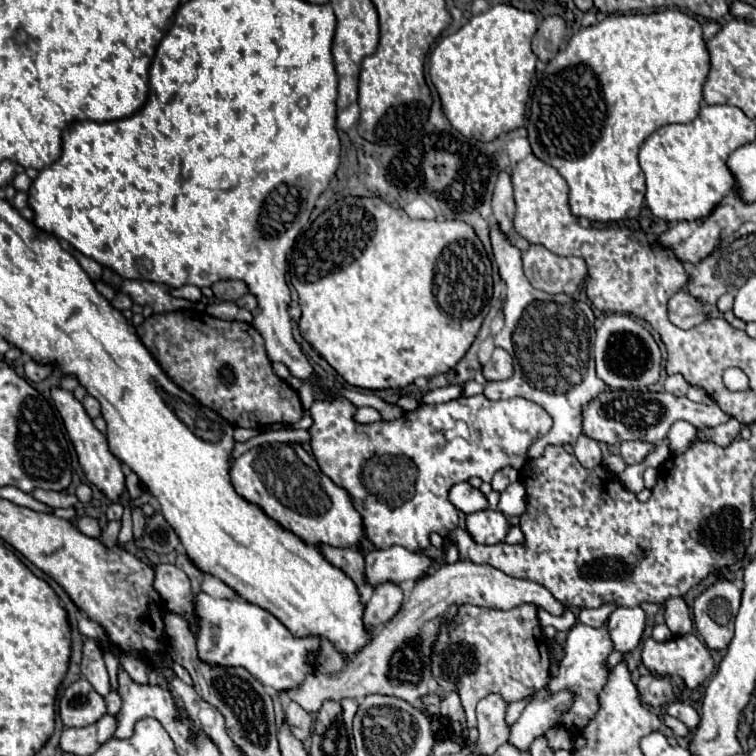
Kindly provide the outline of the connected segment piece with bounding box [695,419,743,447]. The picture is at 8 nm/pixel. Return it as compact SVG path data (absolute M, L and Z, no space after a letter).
M729 419L727 423L711 427L711 429L697 429L697 439L695 441L713 441L719 447L727 447L733 439L739 437L741 427L743 425L737 419Z

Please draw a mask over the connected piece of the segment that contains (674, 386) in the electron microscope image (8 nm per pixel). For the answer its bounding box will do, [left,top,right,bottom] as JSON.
[665,375,689,397]

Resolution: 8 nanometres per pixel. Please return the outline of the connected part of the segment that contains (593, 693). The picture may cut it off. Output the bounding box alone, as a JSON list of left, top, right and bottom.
[547,623,613,735]

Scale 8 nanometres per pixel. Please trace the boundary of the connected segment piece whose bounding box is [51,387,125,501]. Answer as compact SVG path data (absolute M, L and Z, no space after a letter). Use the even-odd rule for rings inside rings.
M51 387L51 397L55 401L55 407L57 411L61 413L63 417L63 423L65 423L65 429L69 433L69 439L77 451L77 457L79 457L79 463L87 475L87 479L99 487L109 499L117 501L125 489L125 475L121 471L121 463L119 459L109 451L109 445L107 445L107 437L93 425L93 421L89 419L89 415L85 413L83 405L73 397L71 391L65 391L61 387Z

